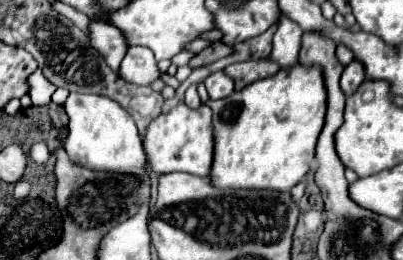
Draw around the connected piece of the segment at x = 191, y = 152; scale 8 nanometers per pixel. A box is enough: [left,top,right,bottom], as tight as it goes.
[143,103,213,177]

